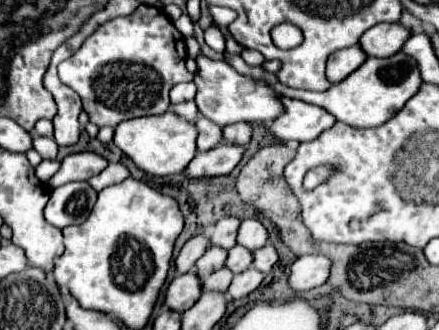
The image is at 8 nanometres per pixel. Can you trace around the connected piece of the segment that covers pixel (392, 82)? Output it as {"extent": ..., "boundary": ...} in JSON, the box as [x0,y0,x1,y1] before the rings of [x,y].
{"extent":[225,52,423,128],"boundary":[[[225,52],[225,60],[239,72],[245,76],[253,76],[253,78],[261,78],[267,80],[269,84],[273,84],[283,96],[287,98],[297,98],[309,104],[317,104],[325,110],[329,110],[339,122],[345,122],[349,126],[355,128],[373,128],[373,126],[381,126],[385,120],[393,118],[393,114],[397,114],[397,110],[401,110],[401,106],[405,106],[405,102],[417,94],[417,88],[421,88],[423,78],[417,70],[417,62],[413,62],[413,58],[409,58],[403,52],[397,52],[395,56],[389,58],[367,58],[365,64],[361,64],[353,74],[349,74],[343,82],[333,84],[329,90],[325,92],[307,92],[307,90],[293,90],[283,86],[275,74],[265,72],[263,68],[249,68],[243,58],[239,54],[229,54]]]}

